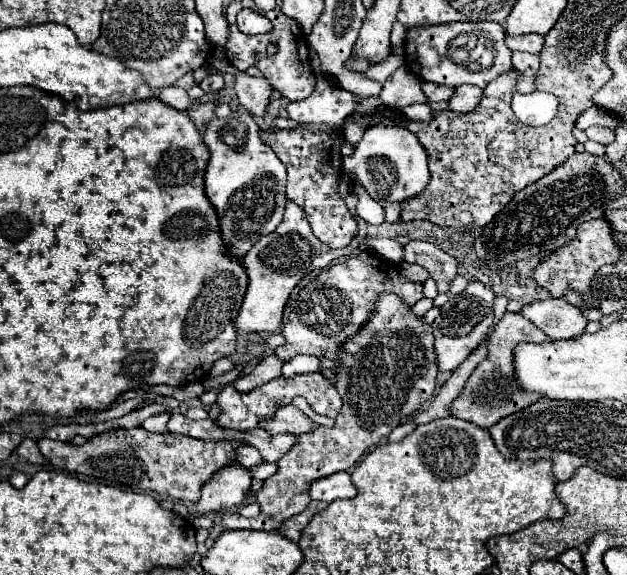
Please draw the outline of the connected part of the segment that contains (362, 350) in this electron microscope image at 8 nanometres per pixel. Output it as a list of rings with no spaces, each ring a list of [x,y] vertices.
[[[382,293],[376,301],[376,313],[362,325],[362,329],[348,339],[338,353],[336,365],[334,365],[334,375],[336,375],[336,391],[342,397],[342,409],[338,417],[334,419],[334,427],[322,427],[316,425],[312,433],[302,433],[296,435],[296,445],[280,461],[276,461],[278,471],[270,479],[264,481],[262,489],[254,495],[256,503],[260,505],[260,515],[246,519],[240,515],[218,515],[220,523],[226,529],[262,529],[262,531],[274,531],[290,519],[292,515],[298,515],[306,509],[310,503],[310,483],[314,479],[338,473],[338,471],[348,471],[356,465],[356,461],[372,447],[378,445],[394,427],[398,427],[404,419],[408,419],[414,411],[418,411],[434,393],[436,385],[436,375],[438,375],[438,365],[436,365],[436,351],[434,351],[434,337],[432,337],[432,327],[424,323],[424,317],[418,317],[412,307],[404,305],[396,293]]]

